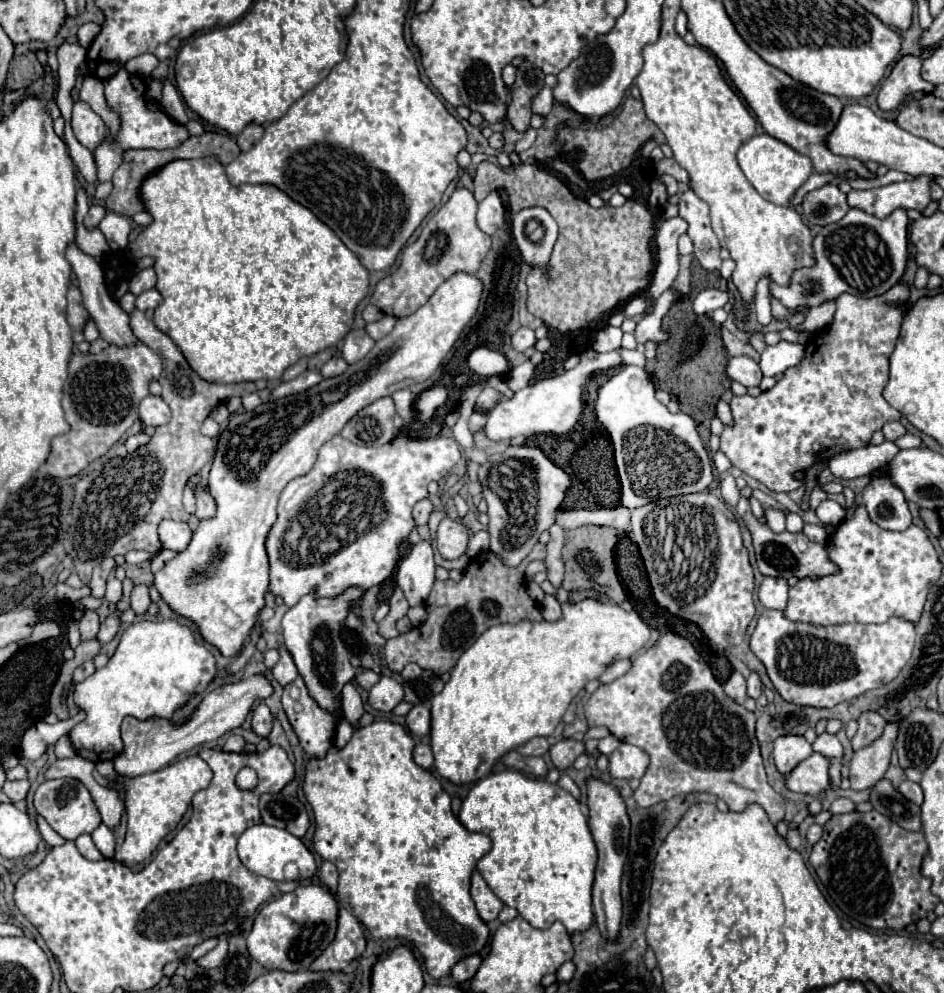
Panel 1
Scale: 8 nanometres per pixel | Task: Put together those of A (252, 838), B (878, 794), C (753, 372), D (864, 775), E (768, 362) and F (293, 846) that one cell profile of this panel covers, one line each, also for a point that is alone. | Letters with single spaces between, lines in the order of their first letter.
A F
B
C
D
E

